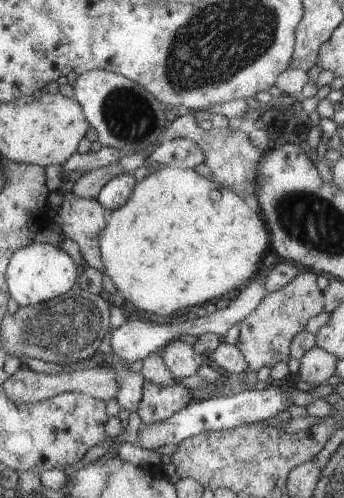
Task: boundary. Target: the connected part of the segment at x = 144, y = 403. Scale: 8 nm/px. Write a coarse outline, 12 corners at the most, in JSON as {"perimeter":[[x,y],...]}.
{"perimeter":[[146,381],[136,412],[142,425],[170,418],[191,401],[179,384]]}

